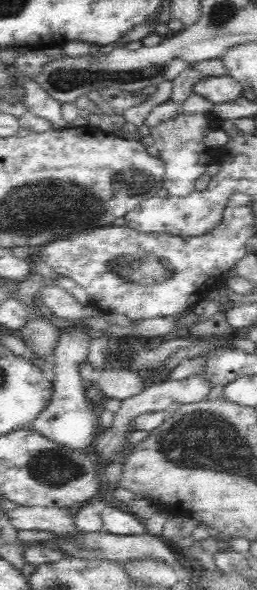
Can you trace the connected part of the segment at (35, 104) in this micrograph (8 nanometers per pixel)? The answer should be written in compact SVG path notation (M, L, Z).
M35 80L22 81L22 87L24 102L29 106L29 113L47 118L52 122L52 128L56 130L66 129L69 126L60 117L61 102L52 98Z

